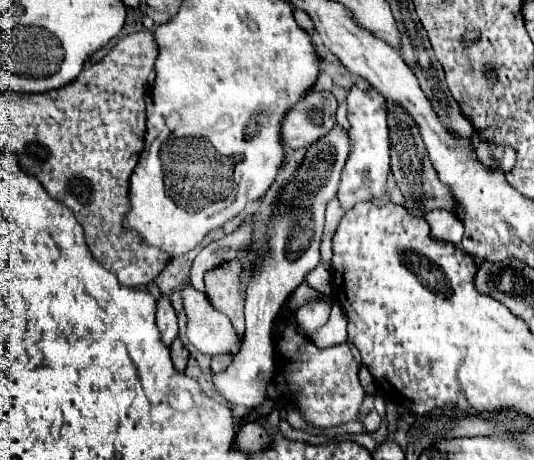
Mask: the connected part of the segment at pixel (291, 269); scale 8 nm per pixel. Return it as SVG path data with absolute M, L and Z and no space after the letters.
M341 125L333 127L325 139L313 143L305 155L301 169L295 179L283 189L281 201L277 205L277 219L271 227L269 255L257 259L255 271L247 277L245 289L245 337L241 351L235 355L233 363L215 375L213 383L217 391L235 405L245 405L249 409L259 407L267 395L265 387L273 377L275 369L275 349L271 339L271 327L281 313L287 297L295 287L303 283L303 277L321 263L319 243L323 233L323 211L327 203L337 195L341 171L349 155L349 141Z

